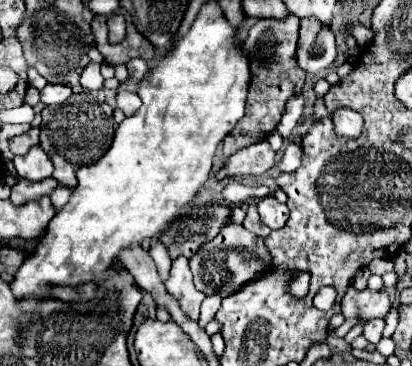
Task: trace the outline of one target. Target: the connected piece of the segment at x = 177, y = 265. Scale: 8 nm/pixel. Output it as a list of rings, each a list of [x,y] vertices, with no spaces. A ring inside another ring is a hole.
[[[179,256],[173,260],[165,286],[169,288],[169,294],[173,294],[173,298],[181,304],[181,310],[191,320],[199,320],[199,306],[201,306],[205,294],[193,286],[189,260],[185,256]]]

